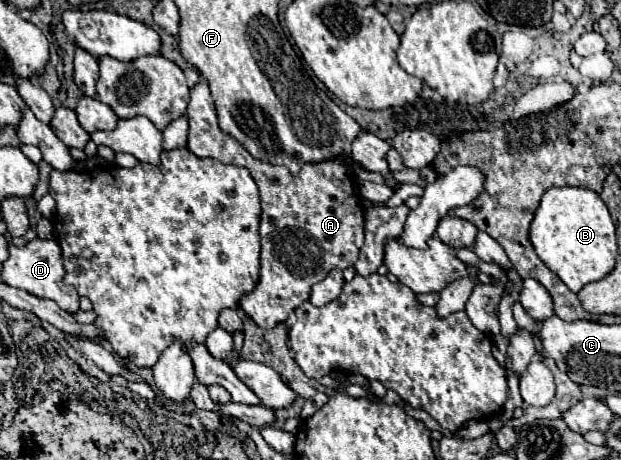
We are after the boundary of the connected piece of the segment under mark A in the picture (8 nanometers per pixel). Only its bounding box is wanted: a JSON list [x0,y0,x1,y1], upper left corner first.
[185,81,363,329]

